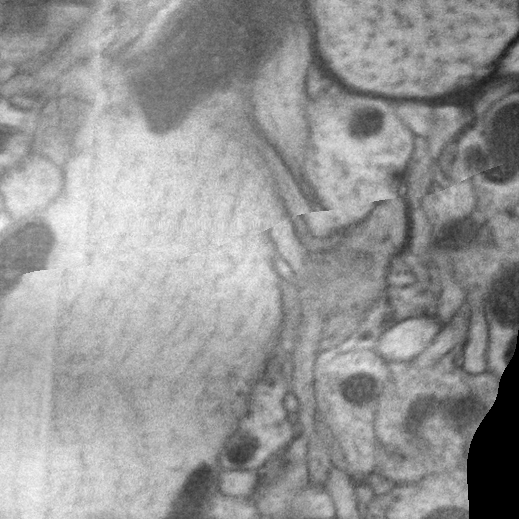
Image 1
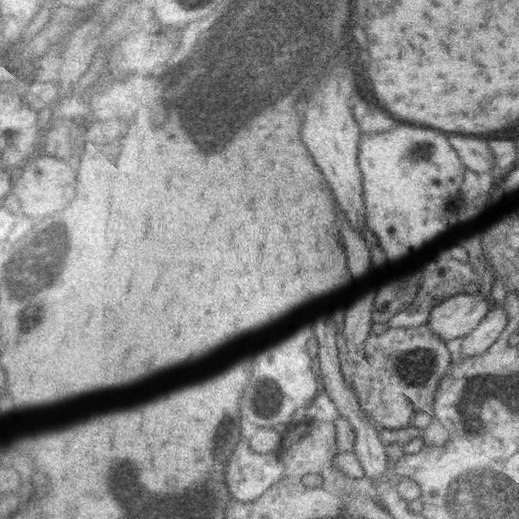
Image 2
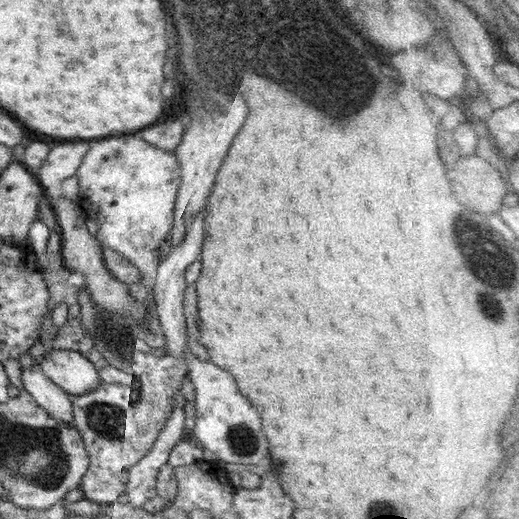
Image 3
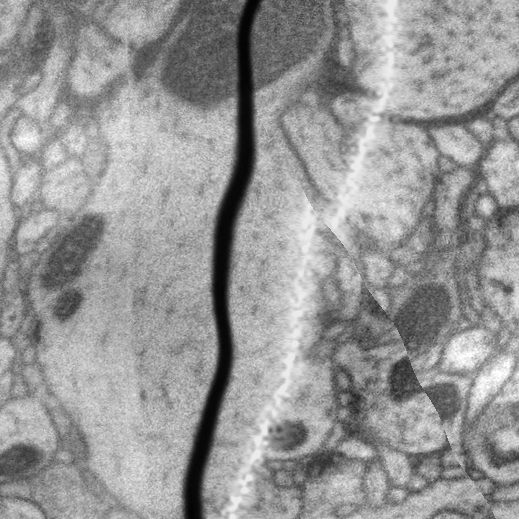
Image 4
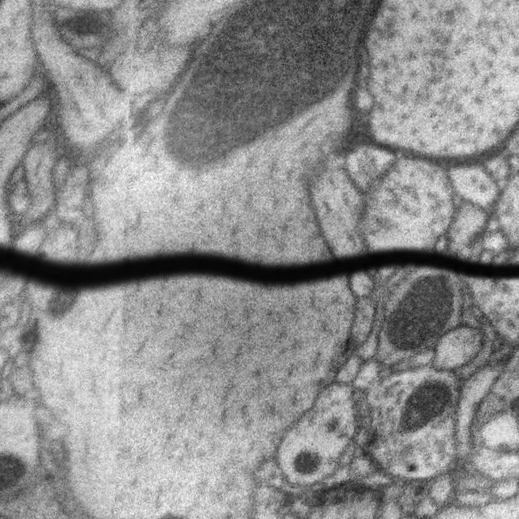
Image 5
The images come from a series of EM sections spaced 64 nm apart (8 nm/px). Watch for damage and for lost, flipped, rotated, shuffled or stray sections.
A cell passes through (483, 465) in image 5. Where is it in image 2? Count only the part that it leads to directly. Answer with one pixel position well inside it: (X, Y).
(487, 401)

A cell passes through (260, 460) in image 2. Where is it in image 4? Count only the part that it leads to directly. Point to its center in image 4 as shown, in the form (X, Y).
(264, 506)

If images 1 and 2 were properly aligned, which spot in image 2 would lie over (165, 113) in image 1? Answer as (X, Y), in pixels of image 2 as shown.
(209, 137)

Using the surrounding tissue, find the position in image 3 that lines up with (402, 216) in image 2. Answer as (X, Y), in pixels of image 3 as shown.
(141, 222)

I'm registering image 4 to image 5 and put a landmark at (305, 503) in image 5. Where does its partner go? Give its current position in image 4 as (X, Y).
(289, 474)

